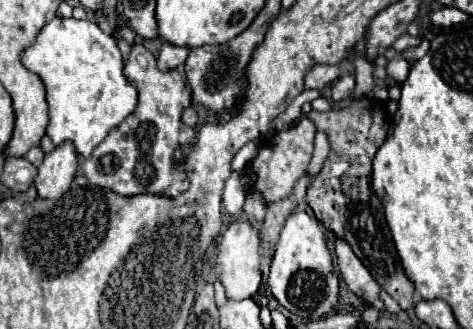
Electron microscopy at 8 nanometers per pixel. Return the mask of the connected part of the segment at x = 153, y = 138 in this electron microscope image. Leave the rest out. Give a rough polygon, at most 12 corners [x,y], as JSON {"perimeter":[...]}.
{"perimeter":[[132,45],[124,75],[138,107],[92,151],[82,173],[122,197],[178,197],[196,147],[176,69]]}

